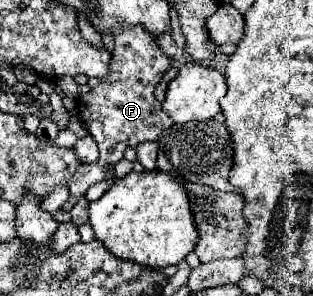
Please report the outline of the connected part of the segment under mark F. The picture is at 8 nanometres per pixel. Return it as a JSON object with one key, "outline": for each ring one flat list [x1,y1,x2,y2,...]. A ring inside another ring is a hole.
{"outline":[[134,26,128,30,114,32,114,54,108,66,108,76,102,78,102,82,88,94,80,96,80,118,84,120,84,126,88,128,92,138,98,142,100,158,96,160,96,164,78,166,68,184,70,196,64,202,62,210,70,212,92,184,104,182,108,178,106,172,118,160,124,158,126,148,136,148,142,142,156,140,162,128,172,126,172,118,168,118,168,114,162,112,162,104,154,96,154,90,162,80,162,74,170,66,172,60,168,62,168,58,160,52,158,44,154,42,154,36,144,32,144,28]]}

